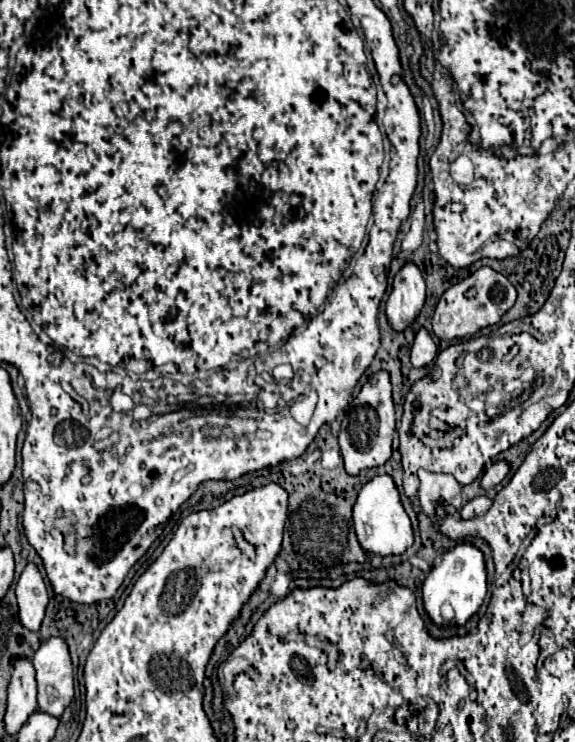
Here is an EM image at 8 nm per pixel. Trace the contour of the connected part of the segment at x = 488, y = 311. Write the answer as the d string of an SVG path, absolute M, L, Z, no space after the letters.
M482 266L442 294L442 298L436 304L436 312L432 316L434 334L440 340L456 340L472 336L478 330L500 322L506 310L514 306L514 302L516 302L516 288L512 286L512 282L504 274L492 270L490 266Z

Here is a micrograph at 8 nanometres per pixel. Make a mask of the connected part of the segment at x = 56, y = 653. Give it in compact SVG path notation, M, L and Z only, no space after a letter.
M48 638L34 654L32 664L38 682L38 710L60 718L74 696L72 662L66 642L62 638Z

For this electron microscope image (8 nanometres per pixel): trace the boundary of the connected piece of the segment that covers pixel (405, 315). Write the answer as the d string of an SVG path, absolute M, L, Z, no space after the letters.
M406 262L392 280L392 292L386 300L386 316L394 330L404 330L420 314L426 298L422 272L414 262Z

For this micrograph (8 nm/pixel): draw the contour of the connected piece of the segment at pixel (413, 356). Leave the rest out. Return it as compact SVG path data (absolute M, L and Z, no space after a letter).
M420 328L414 336L414 342L412 342L412 348L410 348L410 360L414 366L428 366L434 362L436 358L436 344L434 340L430 338L428 330L426 328Z

